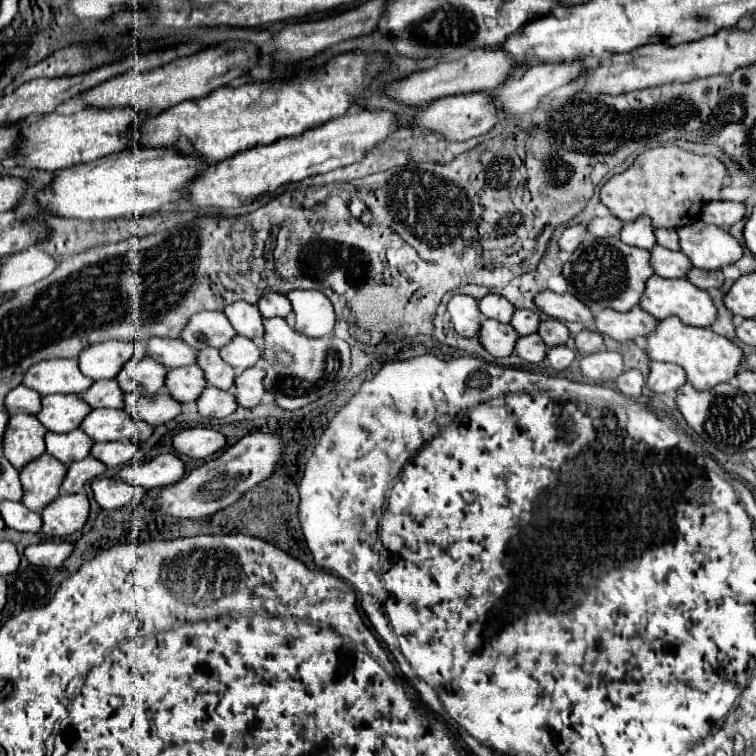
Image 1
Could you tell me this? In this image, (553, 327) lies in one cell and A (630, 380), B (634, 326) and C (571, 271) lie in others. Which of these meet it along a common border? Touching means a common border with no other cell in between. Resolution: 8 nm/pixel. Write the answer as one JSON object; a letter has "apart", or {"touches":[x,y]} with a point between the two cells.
{"A":"apart","B":"apart","C":"apart"}

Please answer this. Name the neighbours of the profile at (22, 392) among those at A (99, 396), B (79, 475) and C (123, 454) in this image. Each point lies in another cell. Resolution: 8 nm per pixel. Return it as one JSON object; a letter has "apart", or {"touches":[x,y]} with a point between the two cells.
{"A":"apart","B":"apart","C":"apart"}

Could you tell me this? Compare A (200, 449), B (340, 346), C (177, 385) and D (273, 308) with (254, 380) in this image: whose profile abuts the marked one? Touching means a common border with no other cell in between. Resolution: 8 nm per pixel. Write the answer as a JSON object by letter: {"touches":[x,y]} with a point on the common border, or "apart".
{"A":"apart","B":{"touches":[262,383]},"C":"apart","D":"apart"}

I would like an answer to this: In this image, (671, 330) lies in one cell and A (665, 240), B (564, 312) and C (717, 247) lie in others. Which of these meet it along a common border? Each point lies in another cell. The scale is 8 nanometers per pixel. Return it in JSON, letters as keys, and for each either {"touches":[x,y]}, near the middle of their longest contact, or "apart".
{"A":"apart","B":"apart","C":"apart"}

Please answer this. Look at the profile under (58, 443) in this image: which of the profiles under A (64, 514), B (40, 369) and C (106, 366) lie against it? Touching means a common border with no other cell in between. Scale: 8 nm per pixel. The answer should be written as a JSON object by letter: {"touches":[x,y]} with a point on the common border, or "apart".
{"A":"apart","B":"apart","C":"apart"}

